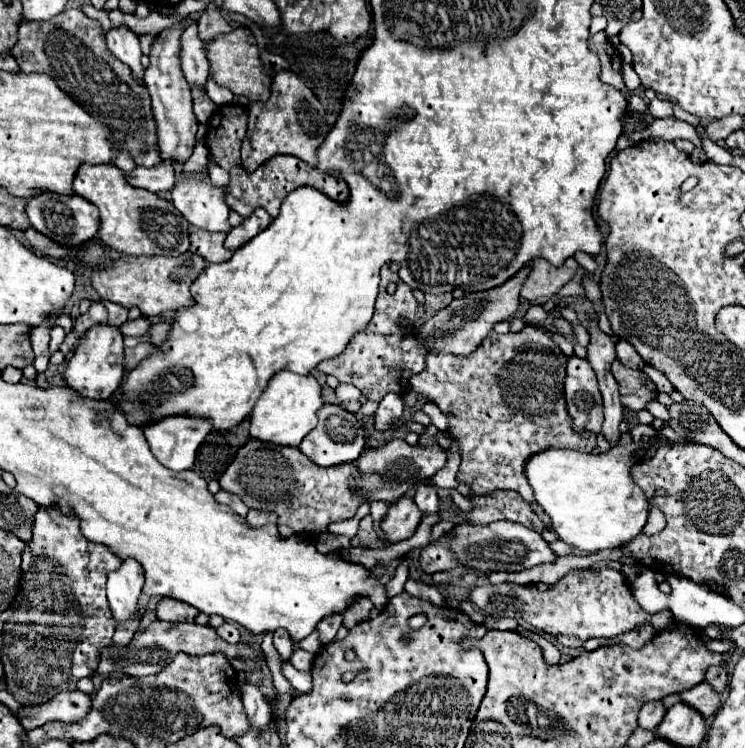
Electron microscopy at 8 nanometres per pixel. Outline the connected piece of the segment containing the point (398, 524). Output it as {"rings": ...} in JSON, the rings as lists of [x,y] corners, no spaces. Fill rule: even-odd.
{"rings":[[[403,496],[401,500],[389,506],[381,522],[381,528],[385,530],[389,542],[401,542],[415,534],[421,518],[423,518],[423,512],[417,508],[417,504],[411,498]]]}

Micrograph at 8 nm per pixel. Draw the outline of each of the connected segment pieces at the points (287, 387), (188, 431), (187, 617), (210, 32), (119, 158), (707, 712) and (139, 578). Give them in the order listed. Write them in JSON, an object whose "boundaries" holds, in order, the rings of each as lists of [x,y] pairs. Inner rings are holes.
{"boundaries":[[[[289,370],[277,372],[269,380],[267,390],[255,402],[255,408],[251,412],[249,436],[261,442],[271,442],[279,446],[299,446],[301,440],[313,430],[313,426],[317,426],[319,406],[323,406],[321,386],[311,374],[301,376]]],[[[189,416],[165,418],[143,428],[153,456],[165,468],[175,472],[193,470],[197,448],[209,432],[209,420]]],[[[161,598],[157,604],[157,618],[167,622],[193,622],[197,616],[197,610],[181,600],[173,598]]],[[[211,4],[211,6],[199,16],[197,30],[199,30],[199,38],[201,38],[205,44],[209,44],[209,42],[215,40],[219,34],[229,34],[233,28],[231,28],[231,24],[225,20],[225,16],[217,10],[217,6]]],[[[121,149],[119,150],[115,159],[113,160],[113,163],[120,168],[124,173],[131,172],[135,166],[137,166],[133,160],[133,158],[130,156],[127,150]]],[[[705,682],[693,686],[691,690],[681,692],[681,702],[691,706],[693,710],[697,710],[703,718],[711,718],[719,706],[721,706],[721,694],[713,692],[711,686],[705,686]]],[[[125,558],[119,570],[107,578],[107,600],[117,624],[131,620],[137,612],[137,600],[145,584],[143,566],[135,558]]]]}

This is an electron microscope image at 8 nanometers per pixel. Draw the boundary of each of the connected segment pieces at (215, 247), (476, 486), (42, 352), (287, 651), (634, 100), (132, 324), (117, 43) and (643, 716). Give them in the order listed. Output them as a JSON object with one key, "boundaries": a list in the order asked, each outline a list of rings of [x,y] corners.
{"boundaries":[[[[191,230],[191,252],[203,256],[209,264],[211,262],[227,262],[231,258],[231,250],[225,250],[225,234],[209,234],[205,230]]],[[[529,324],[517,334],[491,332],[481,342],[481,346],[469,356],[453,356],[447,352],[431,350],[427,354],[427,368],[421,374],[415,374],[409,382],[413,392],[417,392],[419,396],[427,396],[431,402],[439,406],[439,410],[449,420],[451,436],[461,442],[461,466],[457,472],[457,480],[467,484],[477,496],[487,496],[495,490],[519,492],[523,500],[533,508],[533,512],[541,516],[545,530],[553,530],[553,526],[549,522],[549,516],[537,506],[533,488],[529,486],[527,476],[523,472],[525,462],[531,456],[549,448],[571,448],[579,452],[591,452],[597,446],[593,432],[575,434],[569,426],[569,414],[565,410],[563,400],[565,366],[567,356],[553,342],[551,334]]],[[[43,320],[39,326],[35,326],[31,330],[31,346],[35,352],[33,366],[39,374],[45,372],[47,364],[49,364],[49,330],[51,330],[49,320]]],[[[279,628],[279,630],[273,632],[273,646],[277,648],[281,660],[289,660],[291,652],[293,652],[293,642],[291,642],[291,638],[289,638],[289,634],[285,630]]],[[[631,96],[629,98],[629,112],[639,114],[639,116],[647,114],[647,102],[641,96]]],[[[141,316],[141,318],[137,318],[137,320],[125,322],[119,330],[121,330],[123,336],[143,336],[143,334],[149,330],[149,326],[151,326],[151,324]]],[[[125,26],[113,28],[107,34],[107,48],[113,56],[117,56],[123,64],[131,68],[133,78],[141,84],[143,82],[143,66],[141,66],[141,48],[139,38]]],[[[659,700],[643,704],[643,706],[641,706],[641,712],[639,712],[639,726],[641,726],[643,730],[651,730],[651,732],[653,732],[653,730],[659,726],[659,722],[663,720],[665,712],[667,712],[667,710],[663,708],[663,704],[661,704]]]]}

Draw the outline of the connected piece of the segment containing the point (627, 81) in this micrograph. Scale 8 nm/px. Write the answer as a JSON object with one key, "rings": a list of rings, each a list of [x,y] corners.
{"rings":[[[625,64],[622,68],[622,76],[625,88],[631,92],[631,90],[637,90],[641,86],[639,76],[637,76],[633,67],[629,64]]]}

